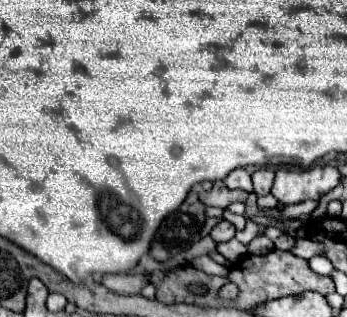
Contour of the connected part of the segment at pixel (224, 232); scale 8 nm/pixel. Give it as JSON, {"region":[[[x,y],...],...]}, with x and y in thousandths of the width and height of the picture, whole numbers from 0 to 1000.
{"region":[[[637,697],[637,703],[625,703],[625,710],[614,716],[608,748],[614,748],[614,760],[625,760],[625,767],[660,760],[660,754],[677,748],[677,716],[671,716],[660,697]]]}

